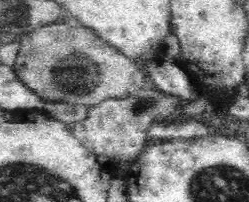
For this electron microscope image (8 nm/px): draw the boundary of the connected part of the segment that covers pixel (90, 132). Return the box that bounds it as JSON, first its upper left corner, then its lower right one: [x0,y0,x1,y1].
[69,86,183,161]

